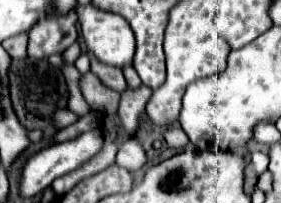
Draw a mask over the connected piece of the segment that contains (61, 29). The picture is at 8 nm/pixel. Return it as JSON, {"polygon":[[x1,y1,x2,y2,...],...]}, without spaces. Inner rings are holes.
{"polygon":[[47,16,29,30,29,58,45,60,53,54,63,54,77,40,77,16]]}

